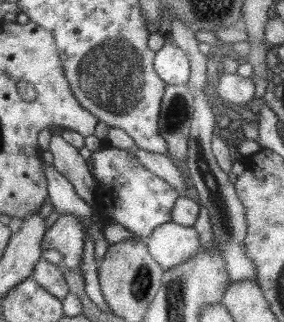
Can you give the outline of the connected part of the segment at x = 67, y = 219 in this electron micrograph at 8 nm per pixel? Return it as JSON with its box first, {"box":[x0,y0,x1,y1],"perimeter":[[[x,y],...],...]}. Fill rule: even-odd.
{"box":[42,213,87,270],"perimeter":[[[61,213],[53,225],[46,229],[42,241],[49,249],[57,250],[63,256],[65,266],[73,270],[80,267],[87,236],[79,217],[73,216],[73,213]]]}

